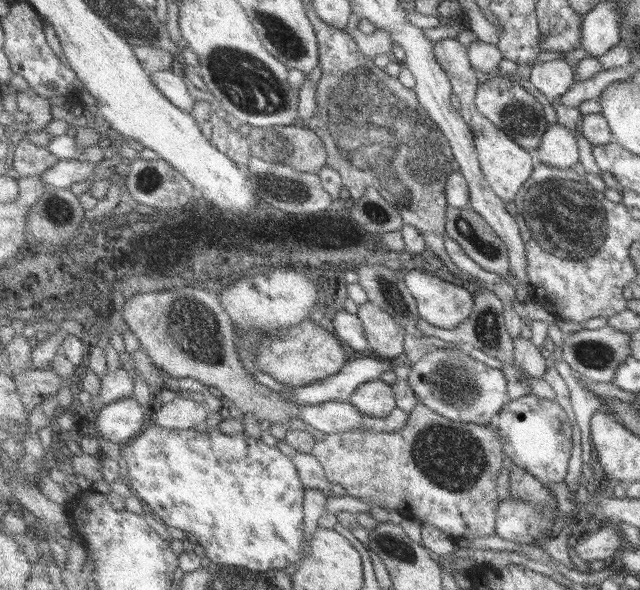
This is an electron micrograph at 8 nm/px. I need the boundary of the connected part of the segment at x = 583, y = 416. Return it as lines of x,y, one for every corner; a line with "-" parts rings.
563,359
558,361
555,368
570,391
574,419
582,432
582,457
584,459
586,455
594,452
589,444
589,440
592,440
591,423
593,415
602,407
602,400
579,383
579,376
567,361

